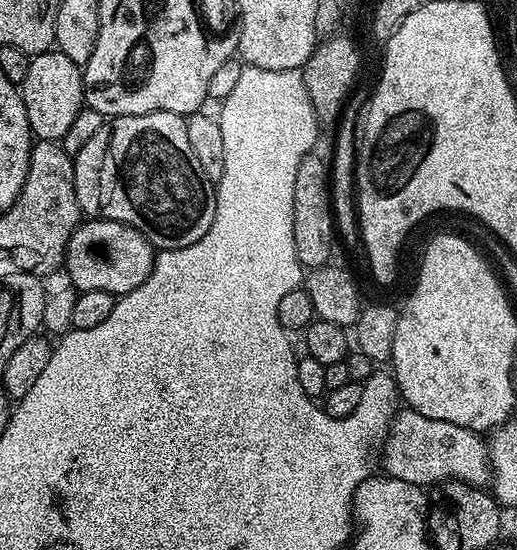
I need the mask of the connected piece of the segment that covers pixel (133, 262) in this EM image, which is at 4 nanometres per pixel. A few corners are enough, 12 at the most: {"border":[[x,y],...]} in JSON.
{"border":[[90,217],[63,270],[78,291],[120,296],[147,280],[154,246]]}

